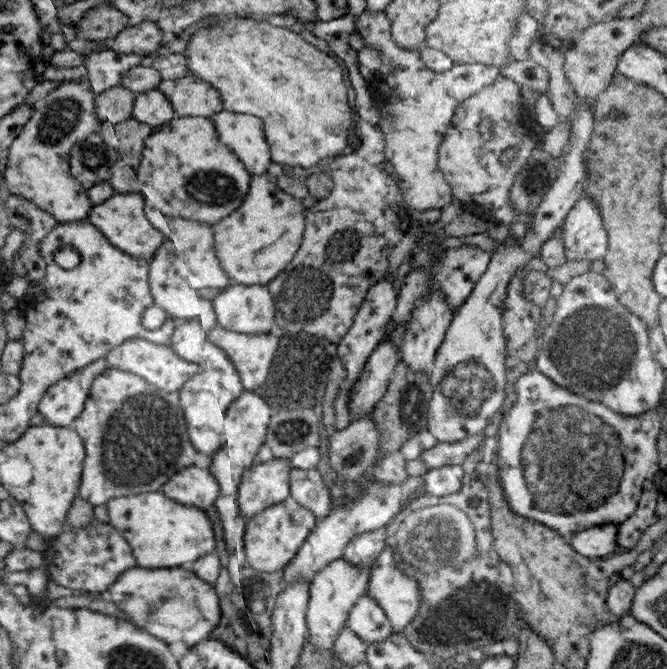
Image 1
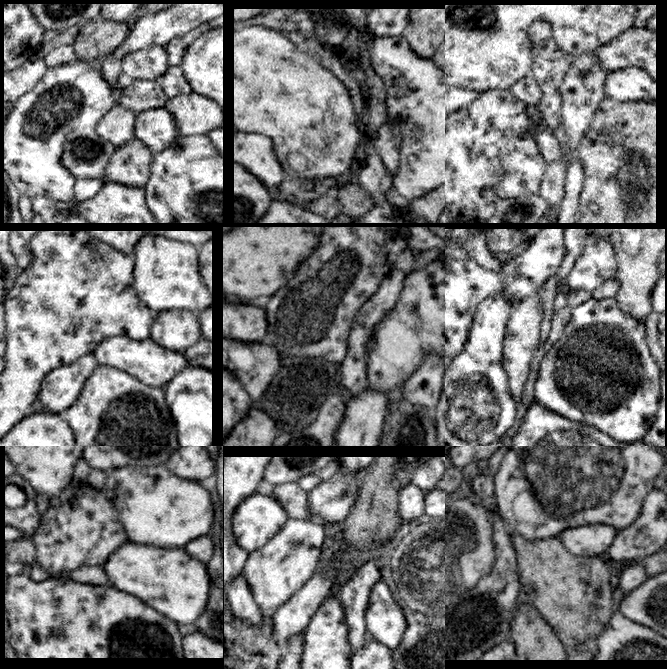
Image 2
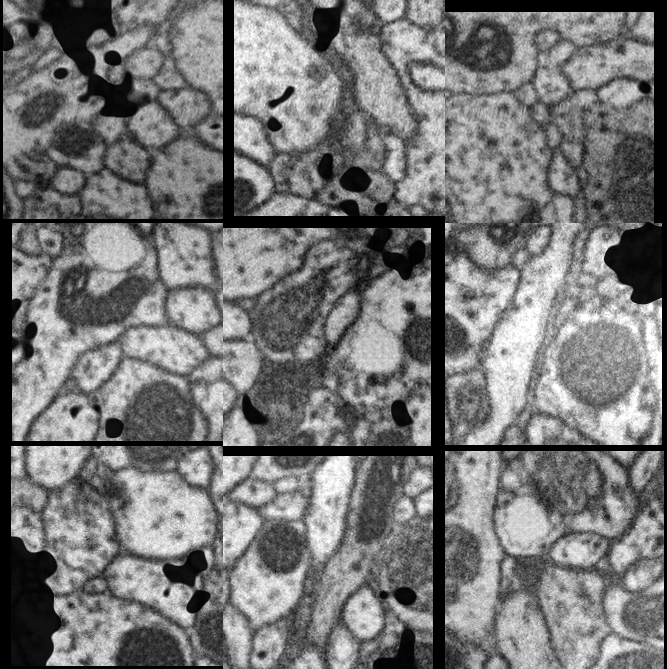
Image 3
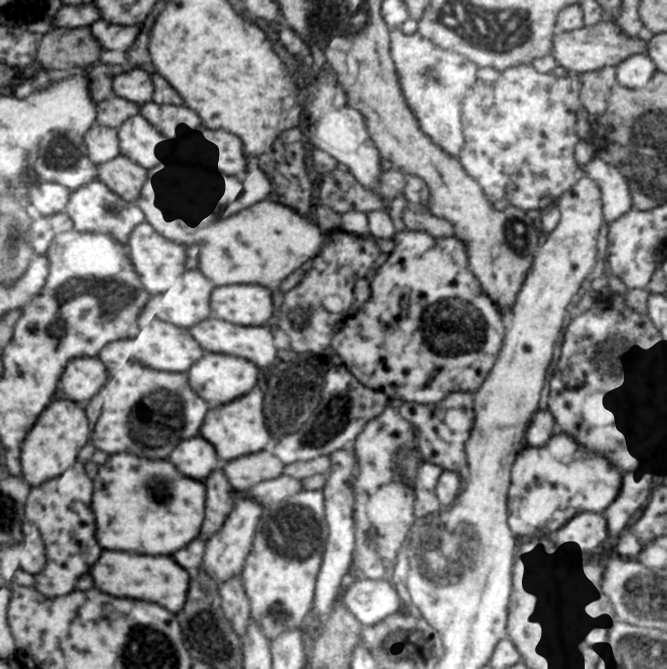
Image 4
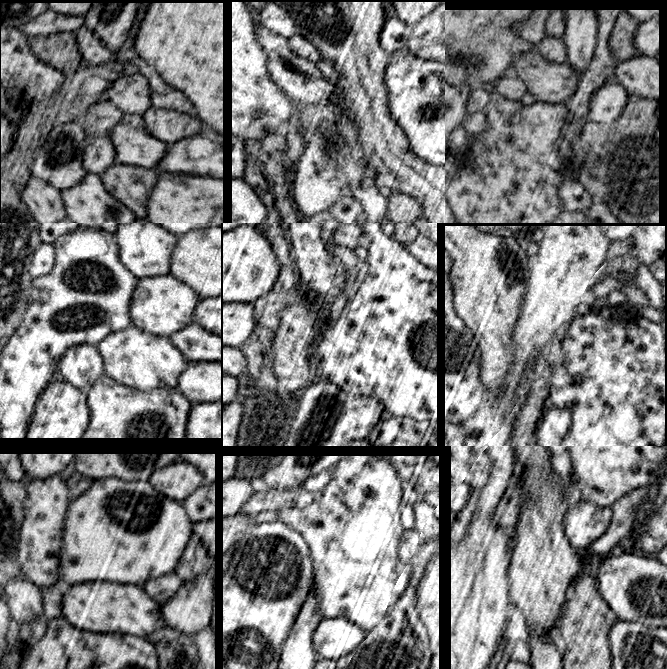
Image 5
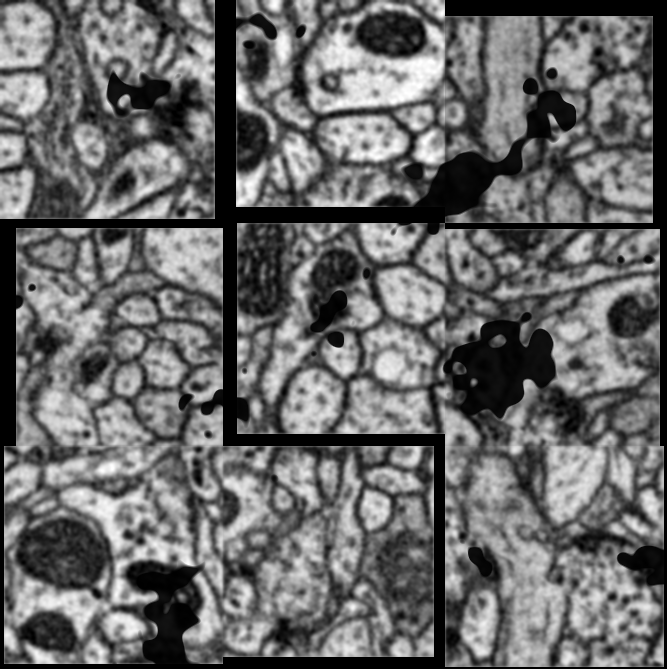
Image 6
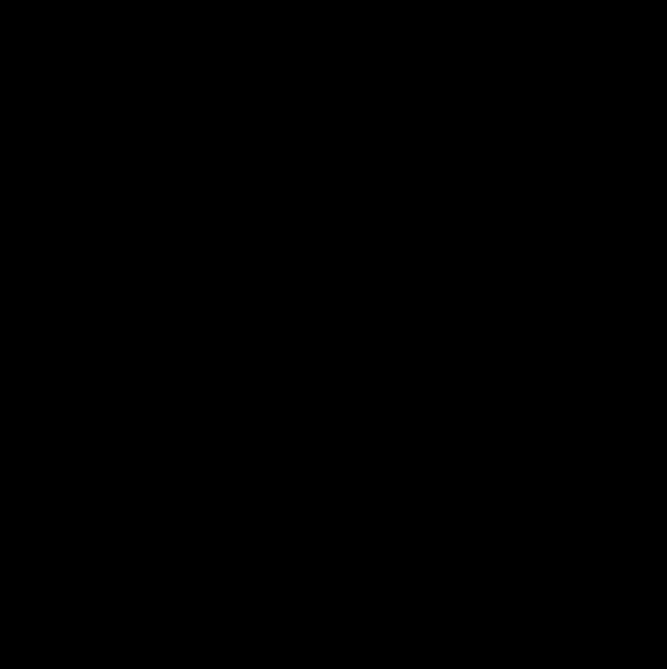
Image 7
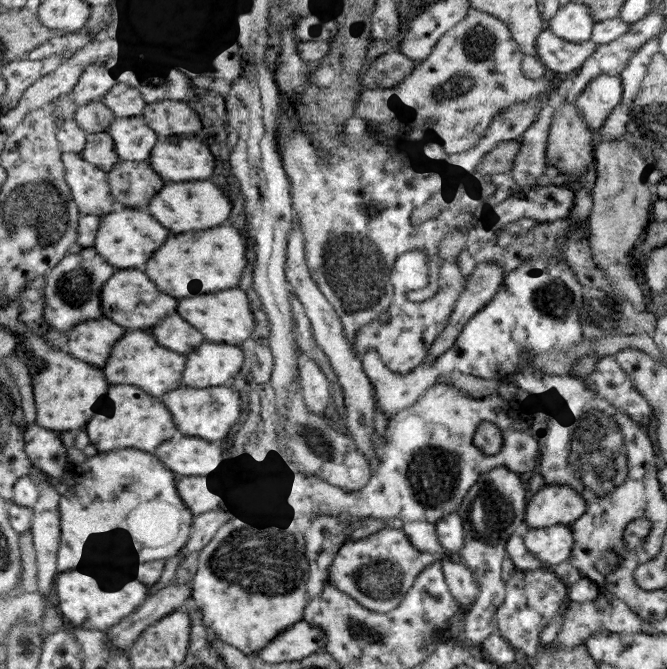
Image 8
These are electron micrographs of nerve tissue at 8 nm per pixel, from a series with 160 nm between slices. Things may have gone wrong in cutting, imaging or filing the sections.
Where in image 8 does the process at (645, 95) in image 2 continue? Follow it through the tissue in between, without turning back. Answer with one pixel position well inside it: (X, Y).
(604, 94)

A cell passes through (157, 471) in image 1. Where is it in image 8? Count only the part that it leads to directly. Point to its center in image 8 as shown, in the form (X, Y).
(132, 420)

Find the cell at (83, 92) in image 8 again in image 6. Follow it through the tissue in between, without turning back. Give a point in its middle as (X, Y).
(114, 240)

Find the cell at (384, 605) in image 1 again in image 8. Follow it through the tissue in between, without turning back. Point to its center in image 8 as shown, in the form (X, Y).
(305, 639)

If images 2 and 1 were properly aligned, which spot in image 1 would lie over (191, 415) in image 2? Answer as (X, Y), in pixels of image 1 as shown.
(205, 420)

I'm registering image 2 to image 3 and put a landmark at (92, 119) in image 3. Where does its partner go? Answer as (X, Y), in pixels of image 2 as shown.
(92, 126)

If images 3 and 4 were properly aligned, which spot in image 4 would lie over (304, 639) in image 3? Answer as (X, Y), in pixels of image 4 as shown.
(322, 619)

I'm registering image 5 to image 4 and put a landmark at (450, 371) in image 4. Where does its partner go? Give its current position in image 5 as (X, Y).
(429, 391)

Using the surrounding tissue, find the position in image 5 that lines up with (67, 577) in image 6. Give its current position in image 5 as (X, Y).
(263, 596)

